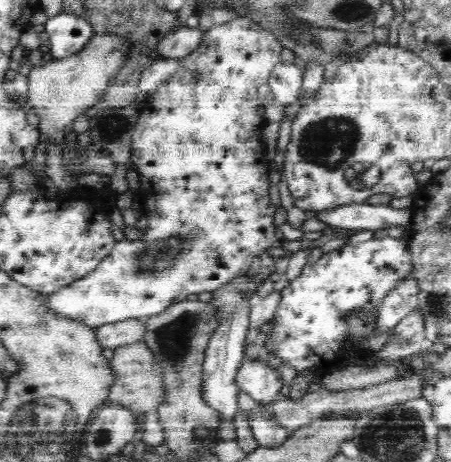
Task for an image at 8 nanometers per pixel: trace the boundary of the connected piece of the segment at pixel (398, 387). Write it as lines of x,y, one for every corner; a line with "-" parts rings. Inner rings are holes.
398,377
378,385
369,385
368,387
349,389
346,391
330,391
320,388
312,388
300,399
290,399
286,397
284,401
274,400
268,404
262,404
253,399
247,393
238,394
237,404
239,411
243,412
244,418
248,419
248,414
254,412
254,409
265,408
268,406
272,410
275,420
285,427
291,434
300,427
309,425
310,422
327,417
342,416
344,413
363,413
366,410
376,409
376,407
388,406
395,403
402,403
406,400
418,399
421,396
419,391
419,377

